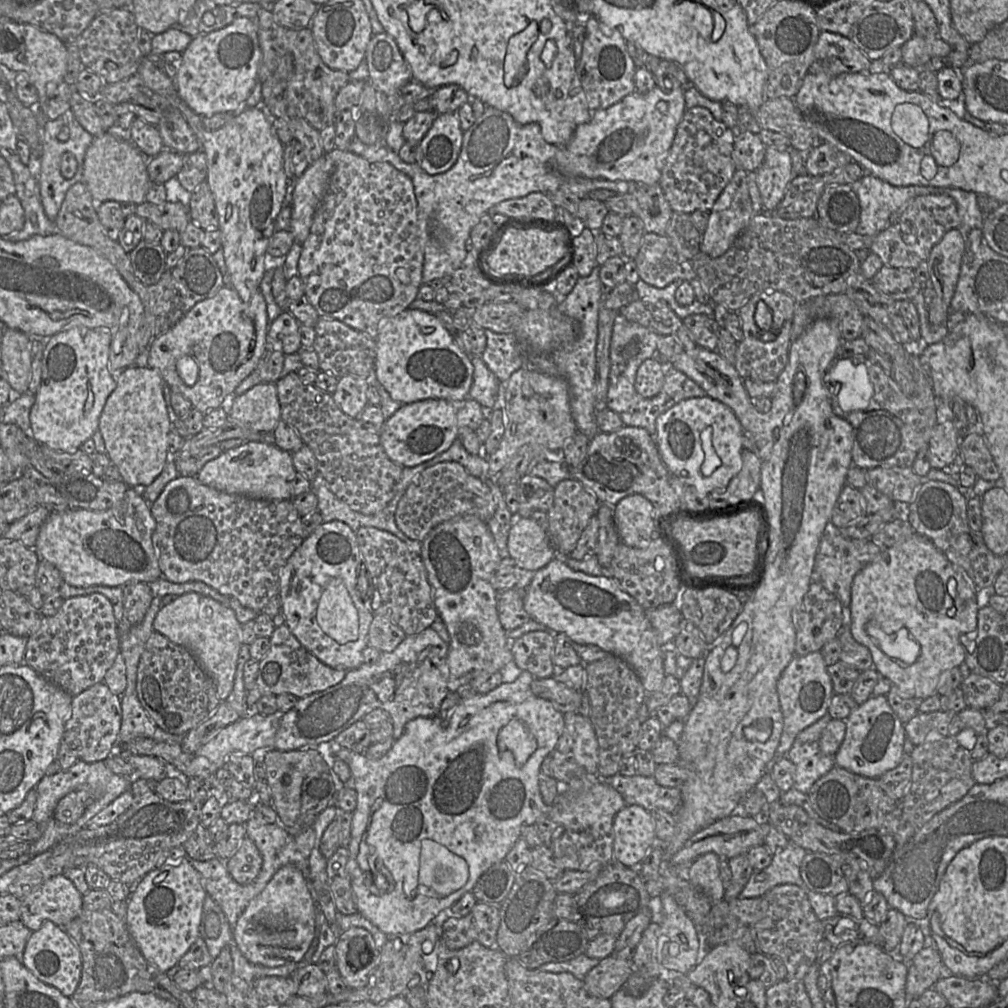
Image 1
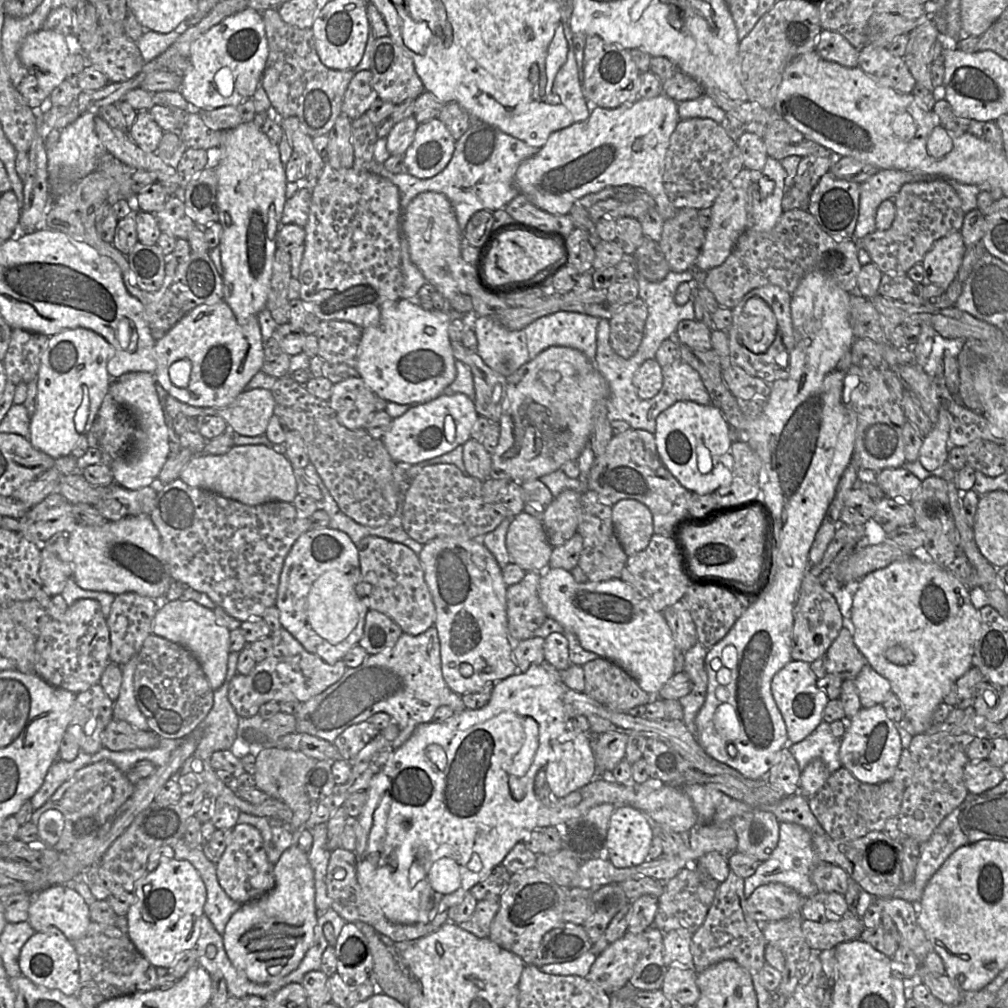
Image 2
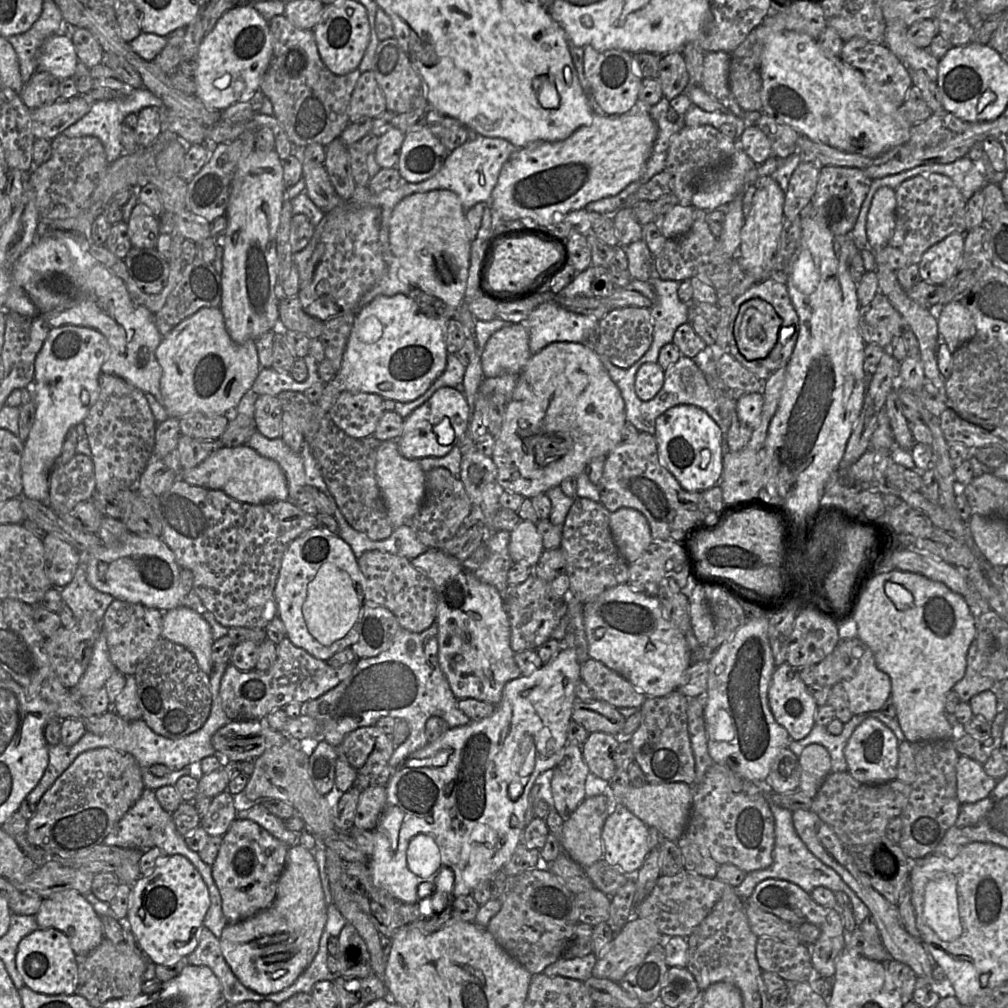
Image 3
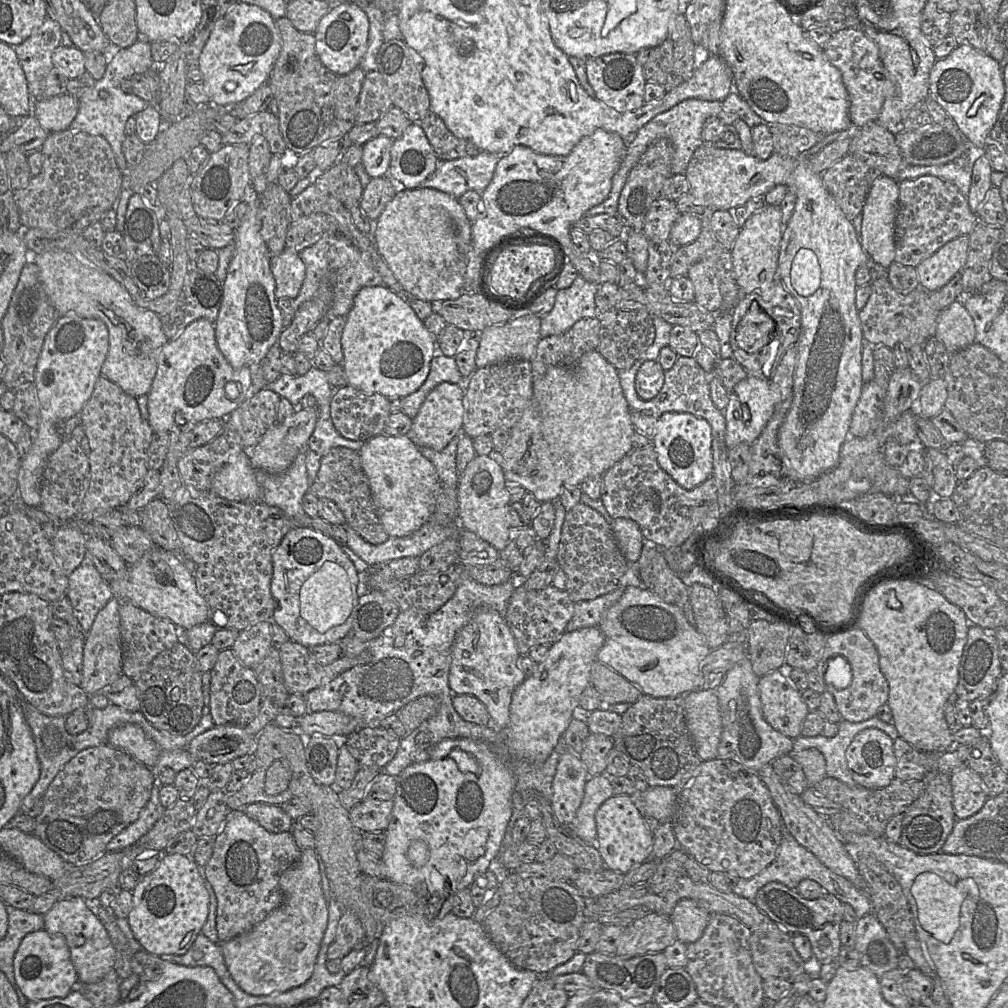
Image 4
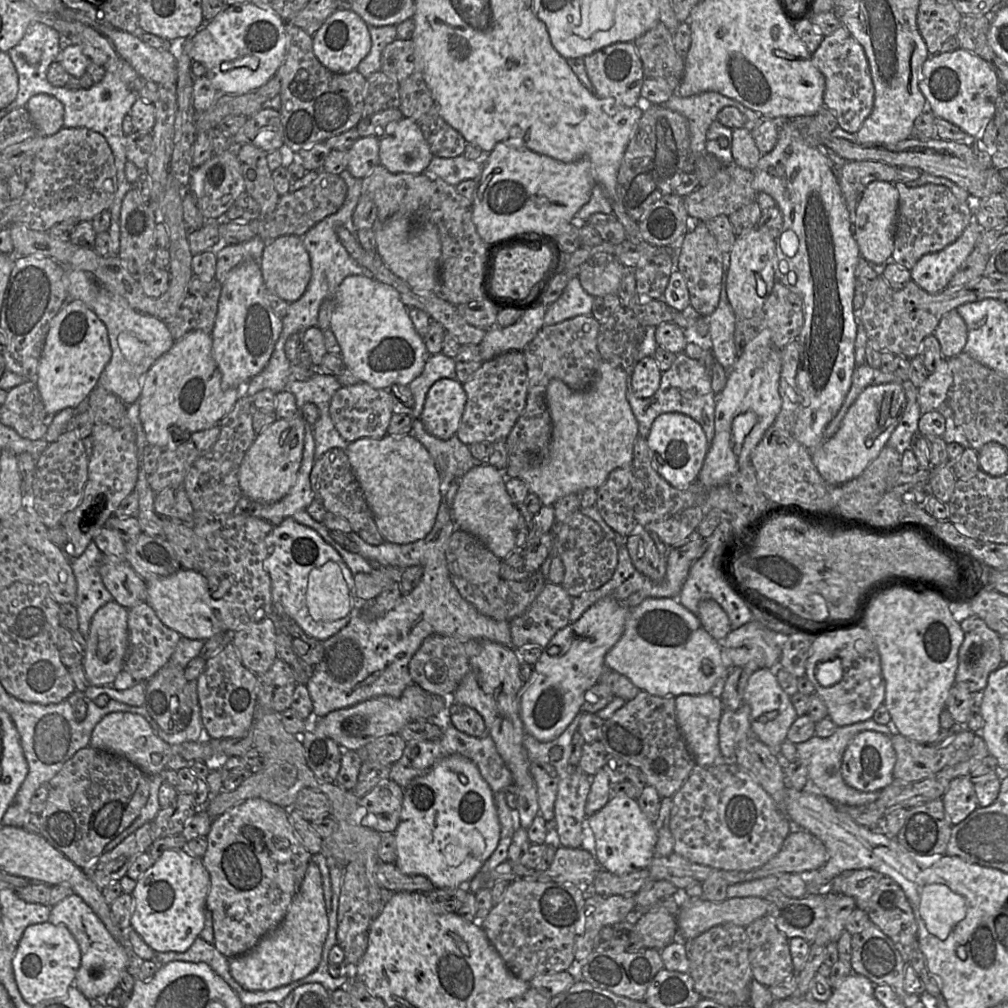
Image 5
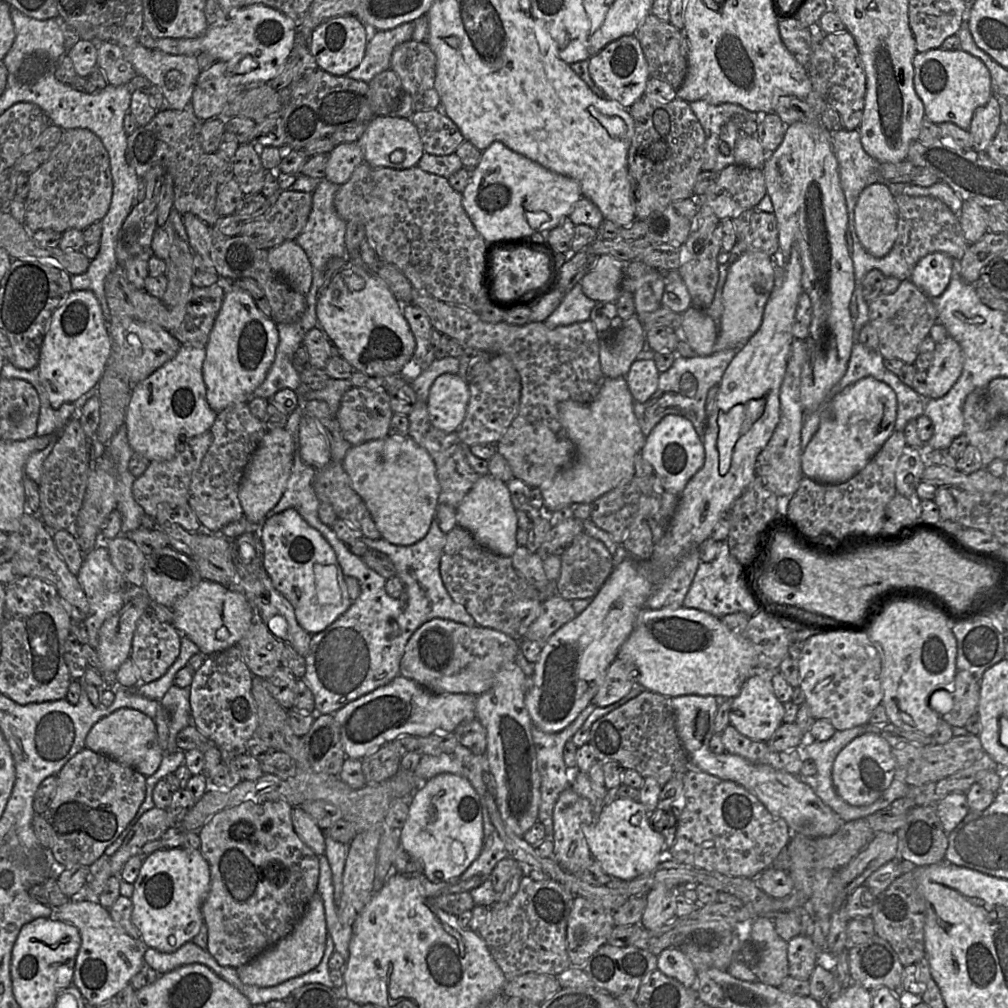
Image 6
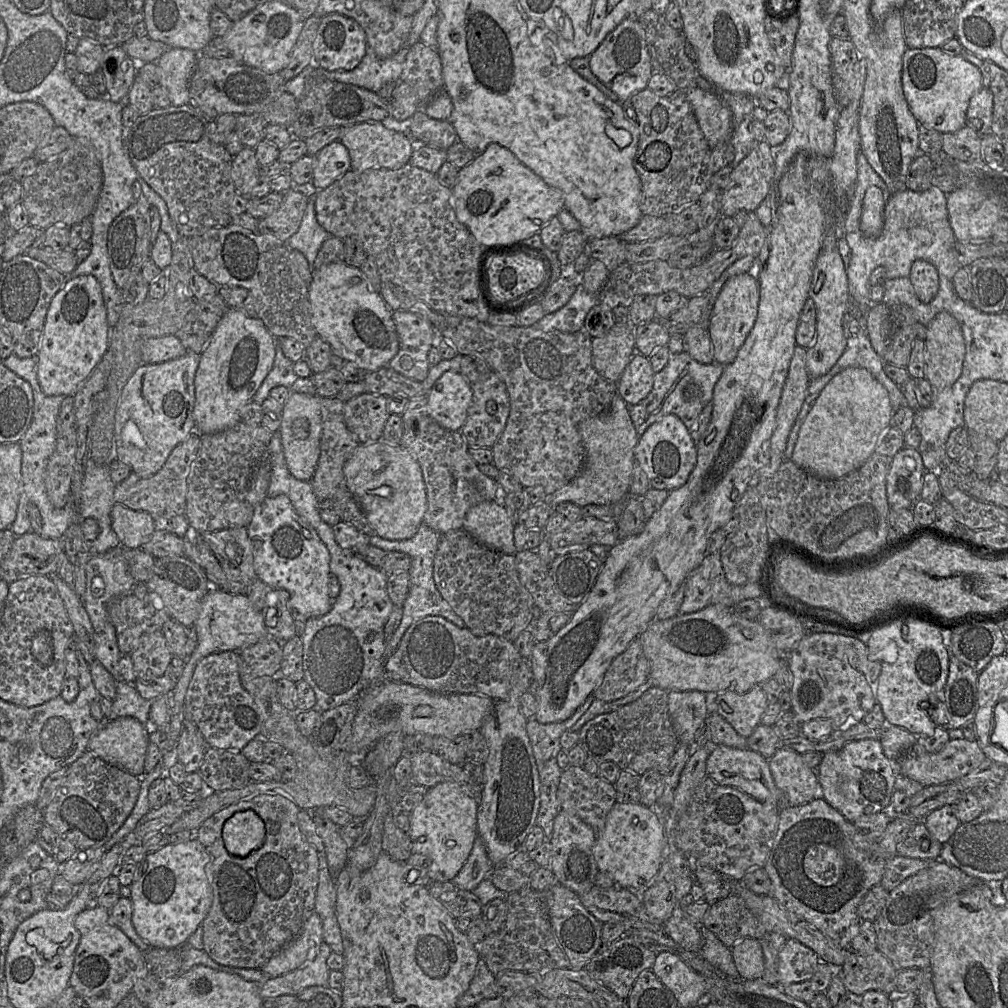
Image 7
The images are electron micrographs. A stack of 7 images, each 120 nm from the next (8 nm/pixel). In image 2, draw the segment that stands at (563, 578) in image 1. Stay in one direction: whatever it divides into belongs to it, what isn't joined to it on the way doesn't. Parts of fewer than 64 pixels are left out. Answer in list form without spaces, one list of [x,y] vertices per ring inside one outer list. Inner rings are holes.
[[[547,567],[541,573],[539,598],[548,617],[556,620],[564,630],[574,633],[584,650],[617,663],[649,695],[657,696],[663,685],[675,674],[676,644],[665,617],[623,580],[614,578],[601,582],[579,583],[570,571]]]

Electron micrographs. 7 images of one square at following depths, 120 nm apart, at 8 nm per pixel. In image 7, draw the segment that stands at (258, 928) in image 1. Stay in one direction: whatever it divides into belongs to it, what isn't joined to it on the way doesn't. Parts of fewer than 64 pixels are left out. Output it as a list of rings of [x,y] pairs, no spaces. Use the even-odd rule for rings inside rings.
[[[313,912],[306,920],[299,935],[272,956],[261,970],[271,977],[282,976],[312,961],[323,942],[322,921]]]

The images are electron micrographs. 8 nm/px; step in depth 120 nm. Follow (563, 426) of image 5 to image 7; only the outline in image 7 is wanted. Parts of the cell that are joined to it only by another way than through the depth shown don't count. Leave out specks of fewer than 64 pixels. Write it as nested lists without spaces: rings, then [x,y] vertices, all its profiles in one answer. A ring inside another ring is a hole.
[[[617,393],[605,412],[579,423],[578,430],[585,448],[584,466],[568,484],[552,494],[546,494],[545,502],[553,508],[564,501],[573,502],[580,507],[588,504],[607,505],[616,503],[629,494],[635,462],[634,448],[639,436],[629,415],[628,406]]]

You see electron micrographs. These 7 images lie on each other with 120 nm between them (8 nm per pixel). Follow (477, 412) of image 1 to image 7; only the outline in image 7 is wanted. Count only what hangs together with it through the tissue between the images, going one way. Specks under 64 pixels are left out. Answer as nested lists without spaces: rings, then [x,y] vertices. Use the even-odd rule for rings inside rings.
[[[451,370],[436,380],[427,395],[430,416],[451,431],[461,431],[471,402],[471,384],[460,372]]]

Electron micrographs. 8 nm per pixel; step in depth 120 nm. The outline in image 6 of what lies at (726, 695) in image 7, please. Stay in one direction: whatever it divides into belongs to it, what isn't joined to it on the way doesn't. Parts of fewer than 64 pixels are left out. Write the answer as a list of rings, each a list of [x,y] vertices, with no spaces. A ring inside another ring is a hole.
[[[757,672],[748,677],[740,693],[731,699],[731,703],[730,724],[751,740],[767,742],[784,722],[783,704],[777,699],[766,673]]]

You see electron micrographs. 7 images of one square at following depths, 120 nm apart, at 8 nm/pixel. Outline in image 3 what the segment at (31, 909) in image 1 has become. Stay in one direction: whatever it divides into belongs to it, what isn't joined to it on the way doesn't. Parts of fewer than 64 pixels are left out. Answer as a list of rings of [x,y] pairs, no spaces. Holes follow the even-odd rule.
[[[76,890],[58,892],[43,899],[35,918],[40,929],[57,929],[63,932],[69,938],[71,948],[77,957],[89,954],[105,938],[101,917],[87,899]]]

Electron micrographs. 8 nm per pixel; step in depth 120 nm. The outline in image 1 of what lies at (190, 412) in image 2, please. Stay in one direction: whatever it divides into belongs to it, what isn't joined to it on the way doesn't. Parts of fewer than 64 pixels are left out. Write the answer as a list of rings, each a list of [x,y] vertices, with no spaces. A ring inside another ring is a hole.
[[[261,382],[234,396],[228,418],[259,433],[272,433],[280,421],[280,404],[275,383]]]

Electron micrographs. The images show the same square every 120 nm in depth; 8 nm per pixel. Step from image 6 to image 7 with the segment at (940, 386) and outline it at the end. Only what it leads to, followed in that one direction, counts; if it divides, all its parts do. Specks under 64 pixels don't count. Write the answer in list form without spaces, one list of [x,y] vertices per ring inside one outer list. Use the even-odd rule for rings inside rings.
[[[938,313],[928,324],[925,377],[932,387],[944,389],[960,377],[966,354],[965,339],[957,319],[950,313]]]

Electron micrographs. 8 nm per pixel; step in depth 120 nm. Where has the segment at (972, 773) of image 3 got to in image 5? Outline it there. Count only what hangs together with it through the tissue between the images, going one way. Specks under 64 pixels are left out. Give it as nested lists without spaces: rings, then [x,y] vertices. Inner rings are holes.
[[[970,776],[954,778],[942,797],[945,813],[952,825],[959,824],[979,807]]]

